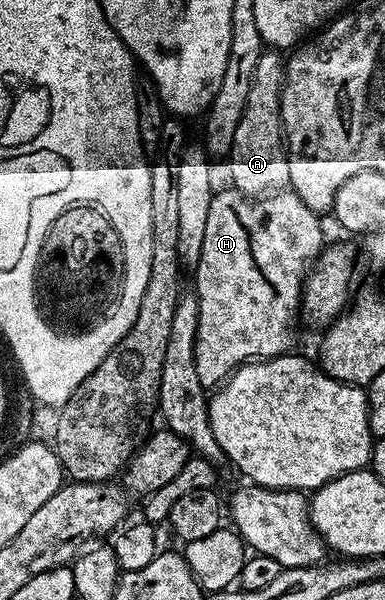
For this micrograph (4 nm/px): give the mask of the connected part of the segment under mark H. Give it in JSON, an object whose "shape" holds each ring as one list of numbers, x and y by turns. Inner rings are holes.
{"shape":[[236,189,228,190,218,190,214,194,211,201,211,210,209,216,207,216,207,230,203,236,203,253,195,265,195,271,197,271,195,294,199,301,199,329,197,330,197,340,195,341,195,369,199,372,199,381,203,381,203,385,207,389,220,387,238,367,250,361,272,359,275,355,284,355,294,350,293,322,299,319,301,289,306,275,309,274,309,268,317,260,318,255,321,254,323,244,326,242,325,235,321,232,321,223,317,220,320,219,318,212,307,209,307,205,303,205,303,201,292,189,254,199,241,194]]}

